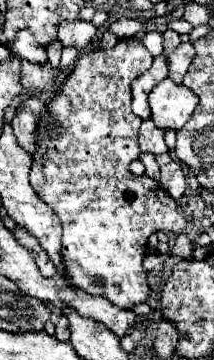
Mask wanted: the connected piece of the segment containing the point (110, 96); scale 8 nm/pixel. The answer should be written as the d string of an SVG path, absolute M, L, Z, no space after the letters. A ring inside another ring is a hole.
M121 38L105 52L85 52L77 58L71 74L63 80L55 96L45 106L37 126L37 152L33 154L31 186L37 196L53 208L63 224L61 262L65 280L89 294L101 294L119 308L131 308L149 296L143 258L147 240L155 230L183 230L185 218L177 202L159 186L159 182L137 178L129 172L129 162L137 160L141 118L131 112L131 82L151 68L153 56L135 38Z

